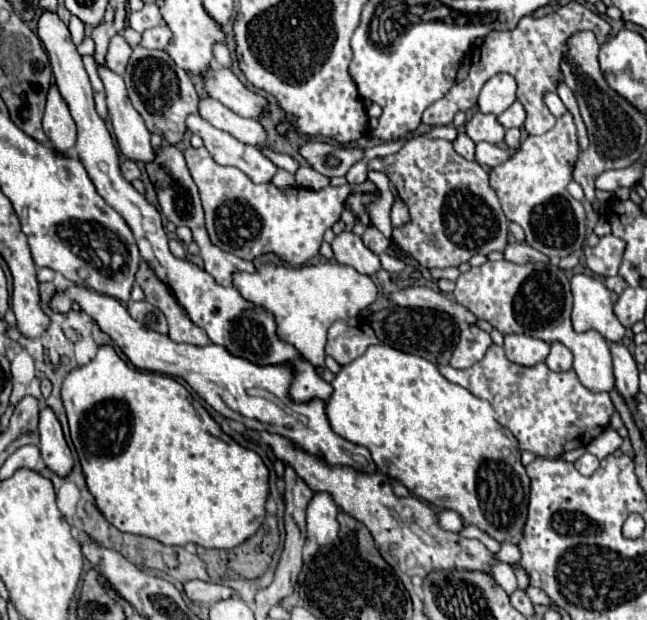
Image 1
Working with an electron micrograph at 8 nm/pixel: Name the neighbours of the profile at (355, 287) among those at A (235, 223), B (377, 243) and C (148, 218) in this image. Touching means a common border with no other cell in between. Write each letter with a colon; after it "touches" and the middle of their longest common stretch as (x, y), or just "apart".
A: touches (299, 265)
B: apart
C: touches (275, 326)

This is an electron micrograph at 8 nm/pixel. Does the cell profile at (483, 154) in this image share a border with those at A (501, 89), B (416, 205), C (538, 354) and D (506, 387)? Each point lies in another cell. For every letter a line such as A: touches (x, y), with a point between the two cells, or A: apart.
A: apart
B: touches (481, 165)
C: apart
D: apart

